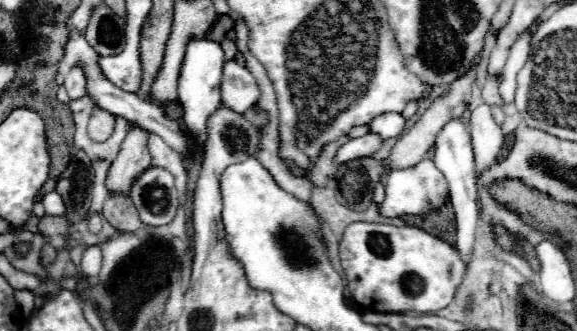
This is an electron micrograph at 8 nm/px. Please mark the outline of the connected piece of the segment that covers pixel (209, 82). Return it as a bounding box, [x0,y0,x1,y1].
[179,38,225,148]

